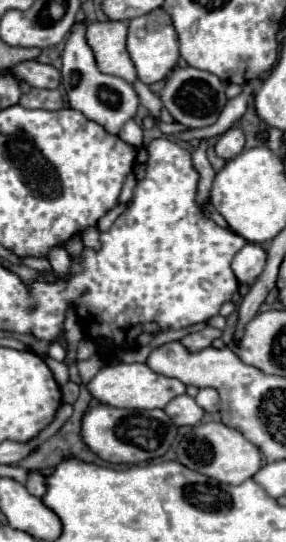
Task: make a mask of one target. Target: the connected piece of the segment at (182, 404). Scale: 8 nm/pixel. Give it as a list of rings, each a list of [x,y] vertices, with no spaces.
[[[190,395],[174,397],[166,407],[164,413],[174,421],[174,425],[196,425],[204,411],[196,405],[196,401]]]

